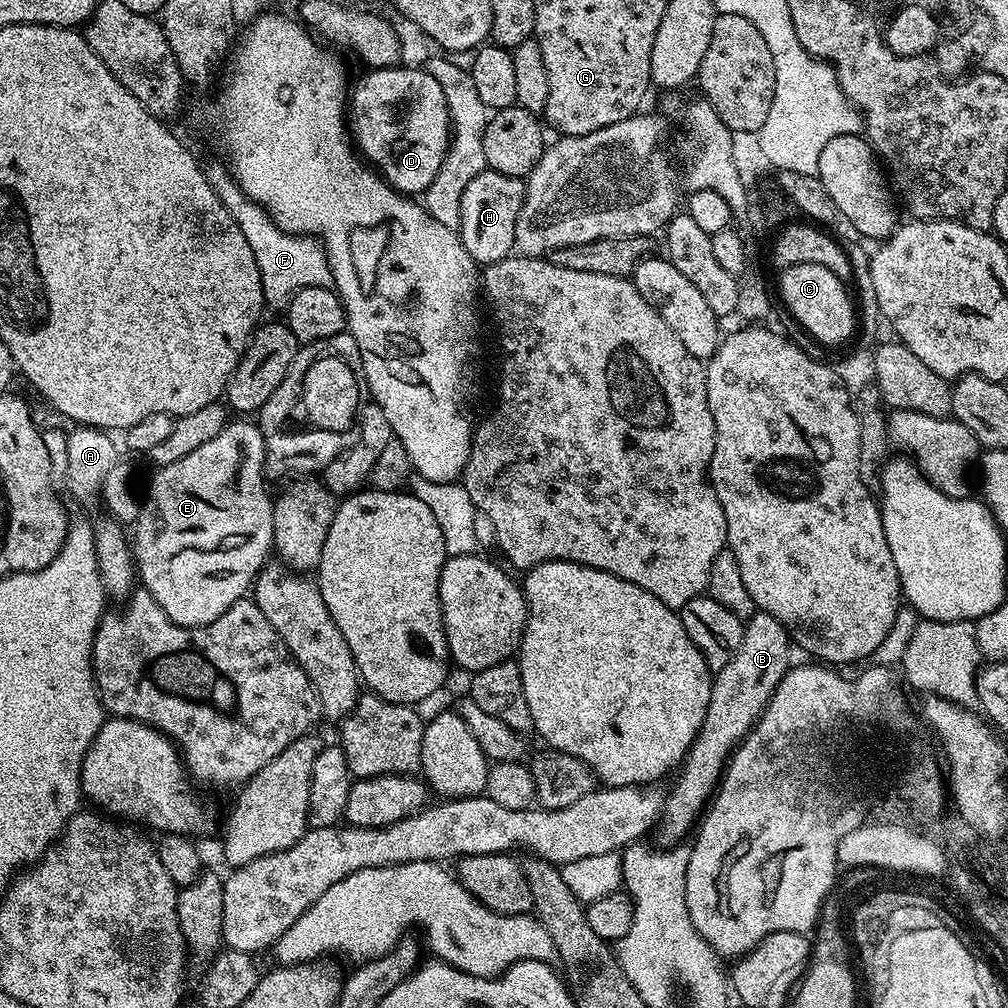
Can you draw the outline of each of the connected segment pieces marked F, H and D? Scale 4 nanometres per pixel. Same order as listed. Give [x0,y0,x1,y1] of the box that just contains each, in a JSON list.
[[203,160,334,309],[458,170,525,266],[350,67,452,194]]

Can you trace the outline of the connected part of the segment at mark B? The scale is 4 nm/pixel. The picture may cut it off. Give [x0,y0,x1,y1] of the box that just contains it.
[658,611,794,846]

